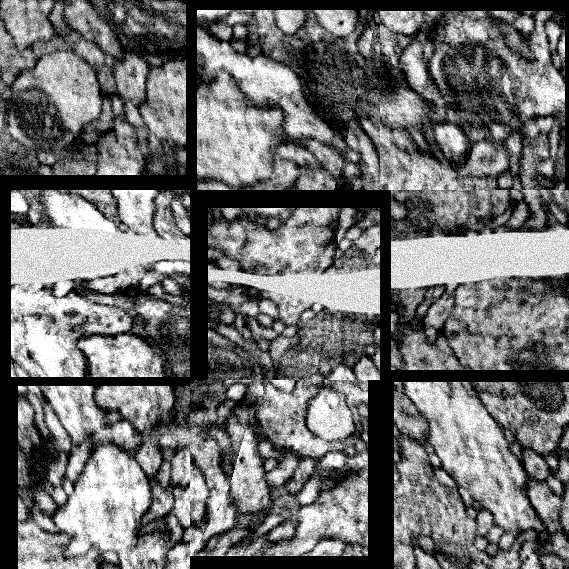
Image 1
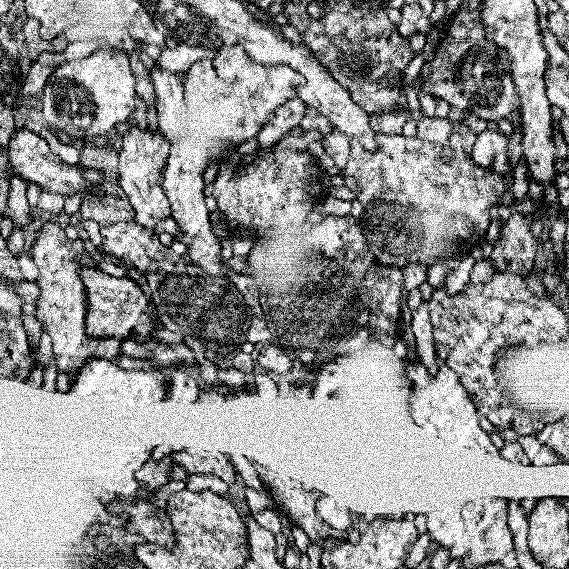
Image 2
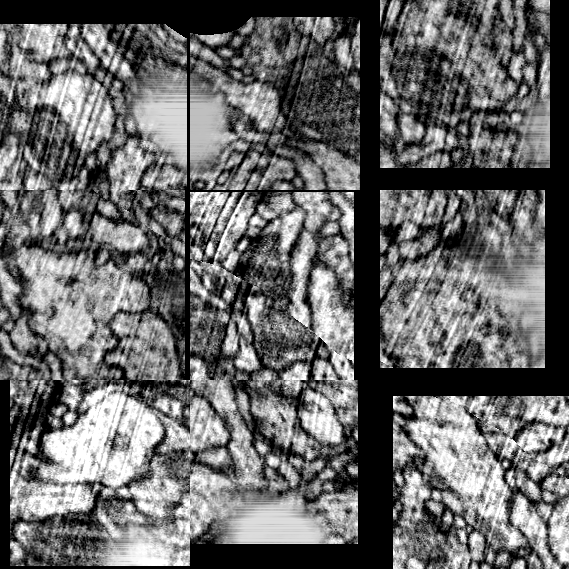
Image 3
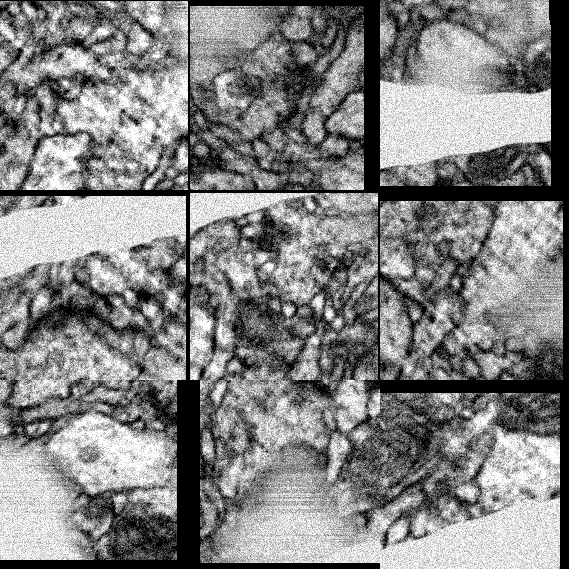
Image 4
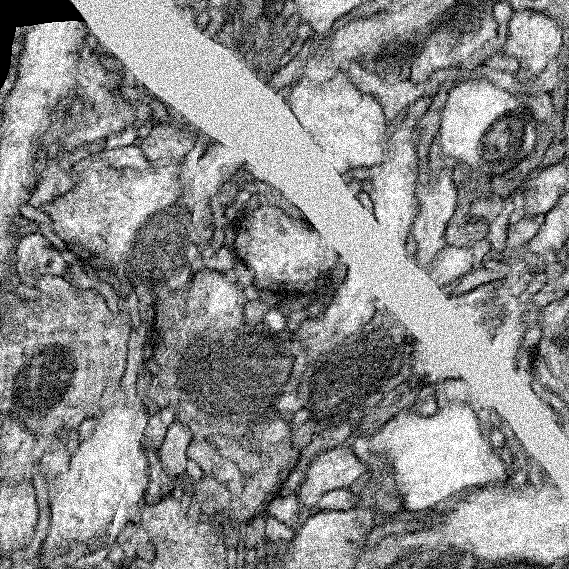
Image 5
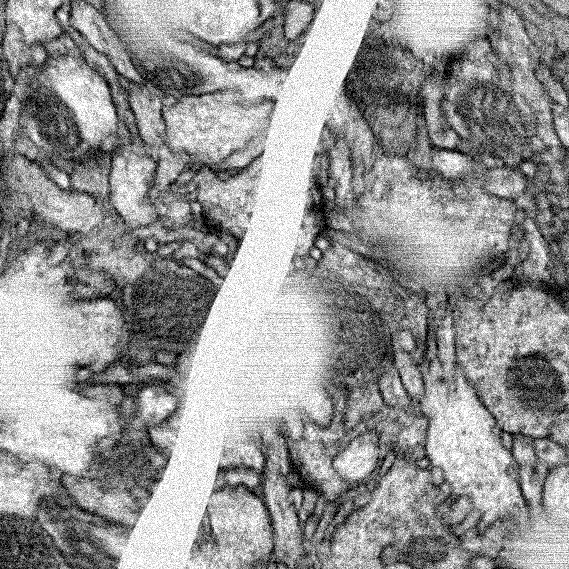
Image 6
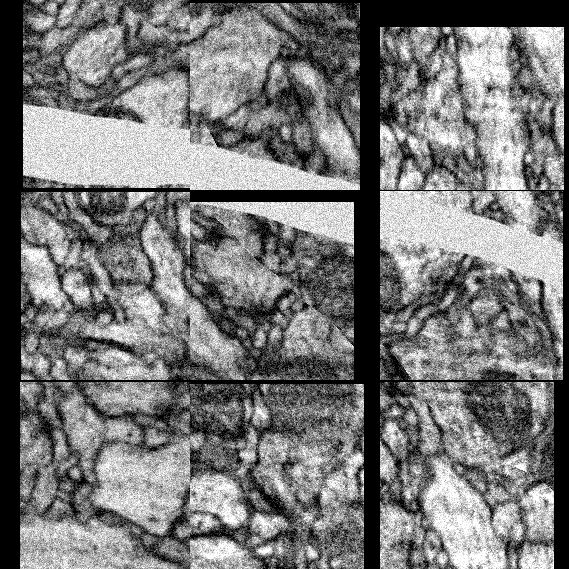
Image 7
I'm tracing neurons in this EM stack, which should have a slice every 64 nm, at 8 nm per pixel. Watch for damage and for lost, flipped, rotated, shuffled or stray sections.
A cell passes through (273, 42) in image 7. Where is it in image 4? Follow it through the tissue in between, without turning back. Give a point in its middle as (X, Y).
(523, 473)

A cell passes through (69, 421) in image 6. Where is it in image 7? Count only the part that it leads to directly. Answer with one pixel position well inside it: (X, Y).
(147, 486)

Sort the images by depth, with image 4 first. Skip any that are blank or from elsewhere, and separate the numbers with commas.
4, 3, 1, 6, 2, 5, 7

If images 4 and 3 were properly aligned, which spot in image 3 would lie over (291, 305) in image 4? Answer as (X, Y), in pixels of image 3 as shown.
(226, 259)

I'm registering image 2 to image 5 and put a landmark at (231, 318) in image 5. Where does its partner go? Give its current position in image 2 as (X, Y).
(314, 258)

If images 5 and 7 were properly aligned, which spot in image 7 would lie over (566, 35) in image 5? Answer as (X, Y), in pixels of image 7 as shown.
(57, 57)

